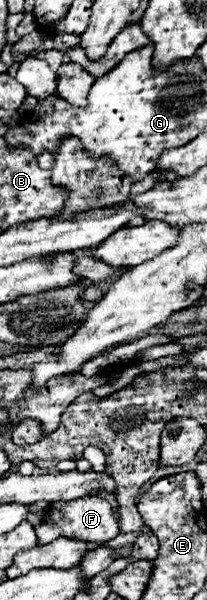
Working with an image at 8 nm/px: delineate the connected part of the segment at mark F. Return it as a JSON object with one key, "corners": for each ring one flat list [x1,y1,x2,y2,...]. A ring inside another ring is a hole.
{"corners":[[85,495,73,501,55,501,51,503,49,517,35,527,37,545,47,545,59,537,79,539,79,541,93,541,93,543,107,543,119,535,119,523,113,515,111,505,99,495]]}

